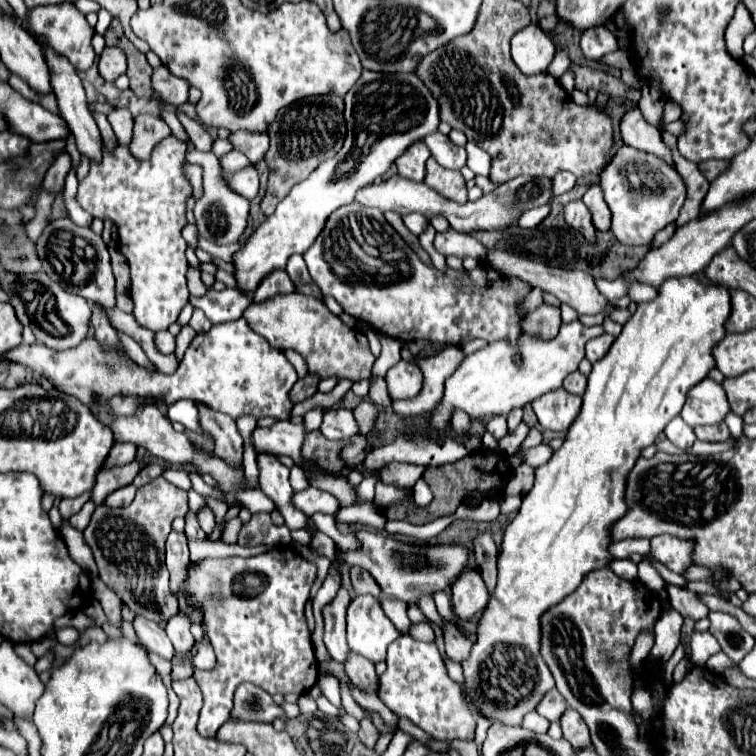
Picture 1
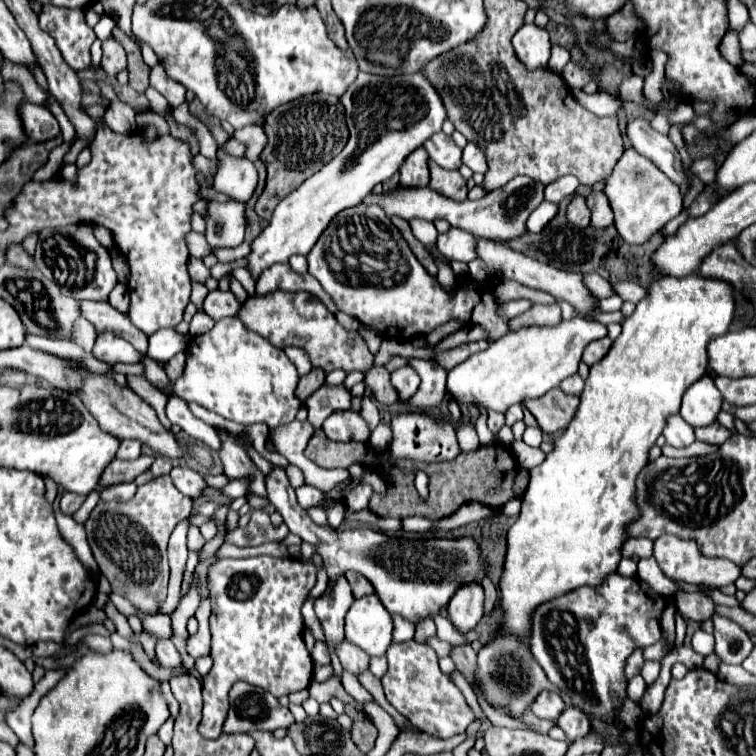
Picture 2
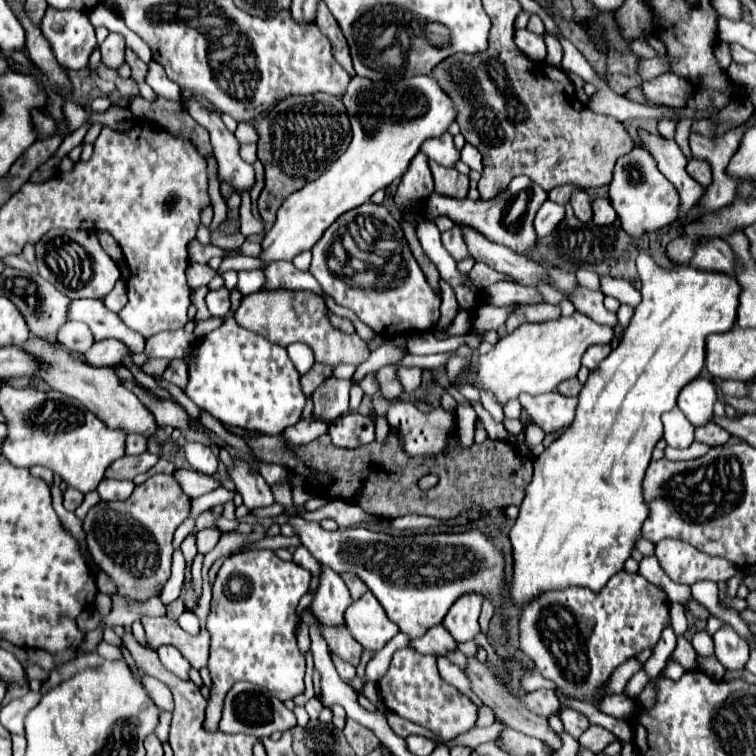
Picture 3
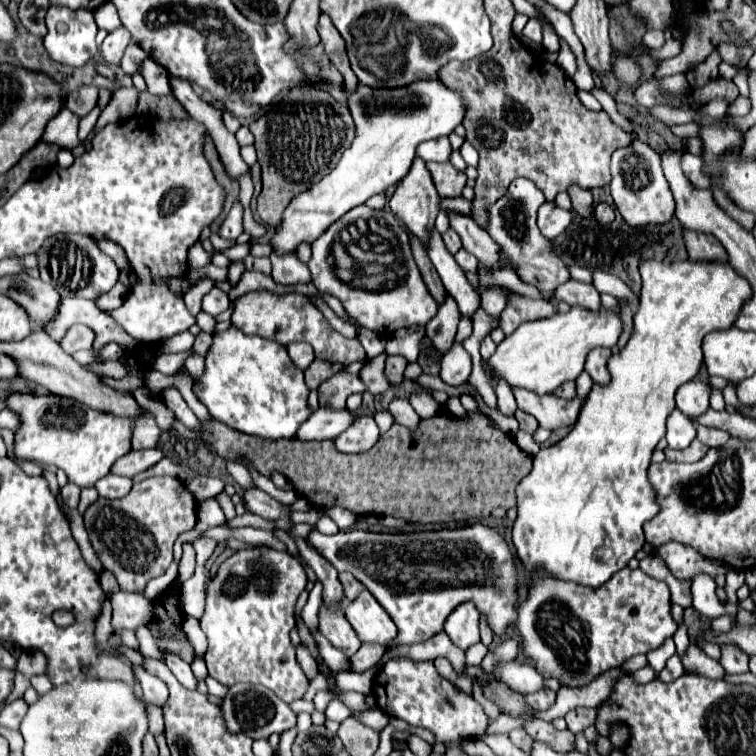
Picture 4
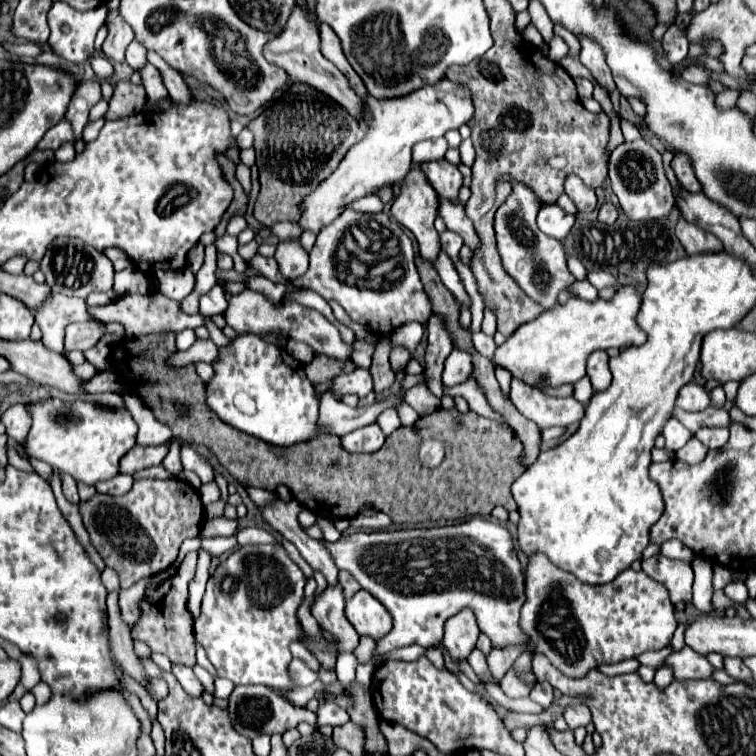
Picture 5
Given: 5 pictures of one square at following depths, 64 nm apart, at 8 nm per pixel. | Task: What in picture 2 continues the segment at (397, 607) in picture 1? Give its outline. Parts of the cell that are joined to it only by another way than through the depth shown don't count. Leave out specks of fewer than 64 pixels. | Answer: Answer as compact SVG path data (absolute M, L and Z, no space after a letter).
M392 615L394 623L392 643L402 643L412 640L415 634L415 626L399 615Z

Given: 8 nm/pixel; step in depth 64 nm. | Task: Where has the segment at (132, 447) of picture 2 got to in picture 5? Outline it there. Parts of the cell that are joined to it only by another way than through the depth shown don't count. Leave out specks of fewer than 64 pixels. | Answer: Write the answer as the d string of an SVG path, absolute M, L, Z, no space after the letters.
M134 392L124 394L124 406L132 414L134 422L138 424L138 436L136 444L140 446L158 446L172 438L172 430L156 420L156 416L142 404L140 398L136 398Z

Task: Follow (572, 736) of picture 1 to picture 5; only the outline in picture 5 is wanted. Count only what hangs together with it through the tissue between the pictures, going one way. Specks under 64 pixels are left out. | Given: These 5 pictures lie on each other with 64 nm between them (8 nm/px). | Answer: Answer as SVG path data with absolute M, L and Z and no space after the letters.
M574 704L574 706L568 706L568 708L566 708L564 718L566 718L570 730L576 730L576 728L580 728L580 726L588 726L588 724L592 722L592 712L588 710L588 706Z

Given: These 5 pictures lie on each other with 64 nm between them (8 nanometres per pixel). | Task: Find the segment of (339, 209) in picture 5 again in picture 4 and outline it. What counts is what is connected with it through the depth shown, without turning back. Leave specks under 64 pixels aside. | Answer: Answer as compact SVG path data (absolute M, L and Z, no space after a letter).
M438 78L416 80L400 88L370 88L358 84L348 94L348 108L356 124L356 138L336 168L308 190L298 192L282 212L282 220L270 238L272 252L278 256L292 254L302 242L312 244L342 214L398 184L408 174L418 144L450 134L466 112L460 96Z

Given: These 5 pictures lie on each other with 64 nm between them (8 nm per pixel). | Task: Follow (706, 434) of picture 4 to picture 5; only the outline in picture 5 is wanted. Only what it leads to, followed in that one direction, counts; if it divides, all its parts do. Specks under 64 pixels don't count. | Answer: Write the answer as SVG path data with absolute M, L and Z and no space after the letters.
M700 428L694 436L706 448L722 448L728 442L728 430L726 428Z

